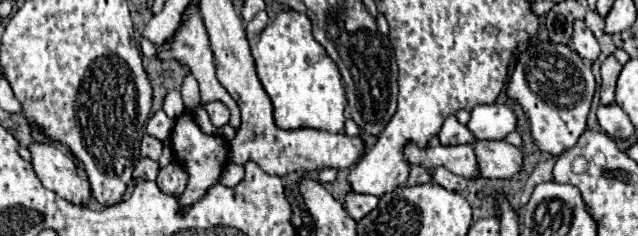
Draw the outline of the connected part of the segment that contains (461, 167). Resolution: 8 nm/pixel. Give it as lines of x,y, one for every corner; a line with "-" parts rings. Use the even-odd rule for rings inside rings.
410,144
404,156
410,164
420,164
426,168
444,166
462,178
480,178
480,166
472,144
462,144
462,146
438,144
428,148
416,148
414,144

